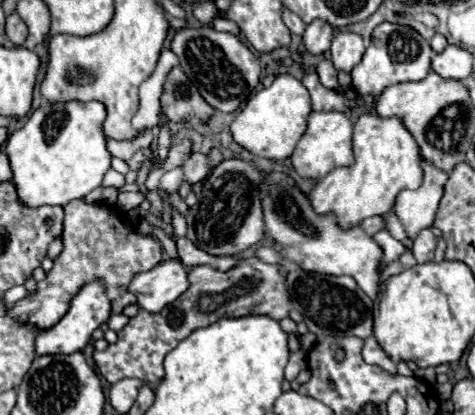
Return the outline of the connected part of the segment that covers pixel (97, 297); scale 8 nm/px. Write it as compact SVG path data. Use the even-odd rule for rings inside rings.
M100 279L92 281L92 283L86 283L78 293L76 297L70 301L70 309L68 313L50 329L46 331L40 331L36 335L36 353L38 355L56 355L56 353L76 353L76 351L82 351L90 337L92 337L92 331L98 329L102 323L106 323L112 315L112 307L110 307L110 299L106 295L106 287L104 283L100 283Z

